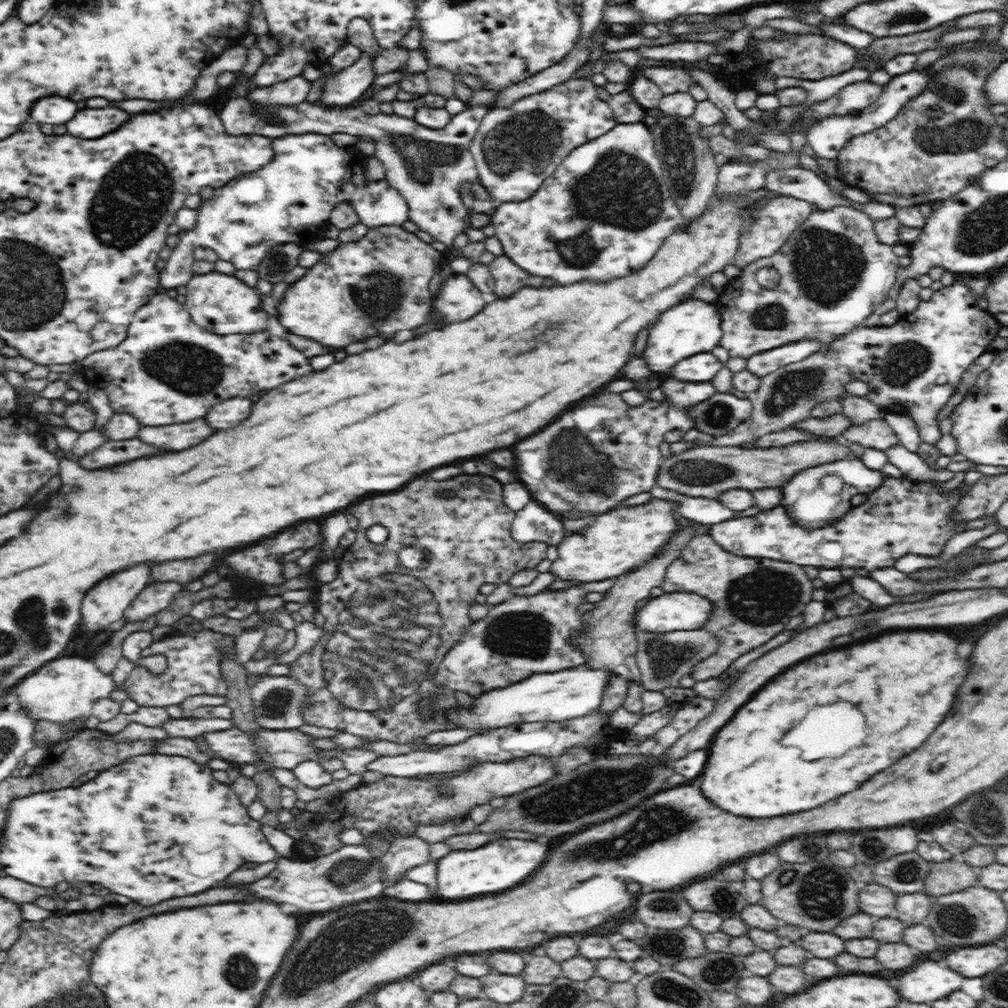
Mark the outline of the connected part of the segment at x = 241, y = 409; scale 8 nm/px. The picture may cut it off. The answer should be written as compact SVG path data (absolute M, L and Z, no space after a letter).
M232 397L226 399L216 406L210 407L208 410L208 424L212 424L212 428L216 430L224 430L224 428L234 428L238 426L242 420L248 418L252 410L252 402L248 398Z

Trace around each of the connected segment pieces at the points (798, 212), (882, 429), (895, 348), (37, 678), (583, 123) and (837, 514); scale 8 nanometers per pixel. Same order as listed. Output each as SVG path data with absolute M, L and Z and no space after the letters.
M776 196L760 202L758 210L754 212L754 224L744 236L738 238L738 252L734 254L732 264L742 269L754 260L776 252L786 242L786 238L810 216L812 205L811 202L791 196Z
M872 419L860 426L848 426L838 434L847 443L858 442L868 448L886 450L892 444L898 444L896 433L884 419Z
M954 274L952 284L934 291L930 300L920 301L916 310L901 316L897 327L854 328L828 342L826 352L831 353L833 362L847 368L852 377L867 385L867 399L879 405L884 414L910 416L916 423L921 440L928 444L936 444L942 438L939 412L956 392L962 375L981 354L990 351L990 343L1003 327L994 314L980 308L975 292L968 287L965 278L966 274Z
M78 656L52 660L44 668L20 682L22 684L16 688L16 692L21 706L37 720L53 720L58 724L66 724L80 716L89 717L92 704L96 700L109 697L117 688L111 674L104 674L91 659Z
M570 78L548 90L516 100L508 107L492 107L483 116L471 142L479 181L501 203L531 197L539 186L552 176L561 162L576 148L593 141L617 125L612 108L598 98L596 85L590 79Z
M844 459L804 468L777 488L783 493L783 502L780 505L789 510L790 516L800 526L804 529L820 529L833 521L841 520L845 513L852 510L850 500L855 494L864 494L880 488L884 479L885 476L879 470L868 468L864 461Z

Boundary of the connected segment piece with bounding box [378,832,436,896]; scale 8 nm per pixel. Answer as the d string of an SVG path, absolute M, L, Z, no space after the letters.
M386 832L384 835L388 835L386 839L392 839L392 842L384 856L378 858L378 867L382 870L380 879L384 883L383 896L388 887L405 878L410 868L420 866L428 860L436 860L430 857L430 845L415 835L395 836L395 832Z

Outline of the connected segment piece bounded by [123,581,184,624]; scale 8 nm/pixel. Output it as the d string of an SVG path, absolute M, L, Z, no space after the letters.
M158 581L156 584L149 585L124 611L124 620L132 624L155 616L157 612L164 610L174 600L174 596L183 589L184 586L175 581Z

